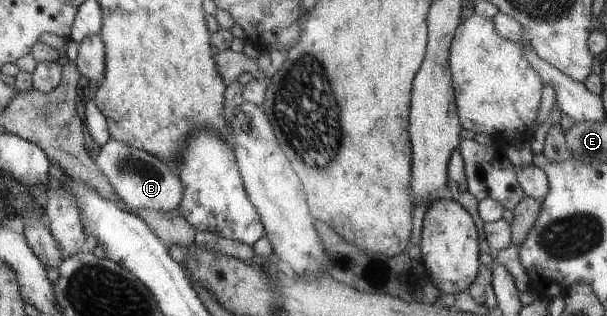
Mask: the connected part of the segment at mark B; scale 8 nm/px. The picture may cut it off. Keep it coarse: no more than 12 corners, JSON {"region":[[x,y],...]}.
{"region":[[109,139],[94,164],[130,209],[173,210],[177,173]]}

